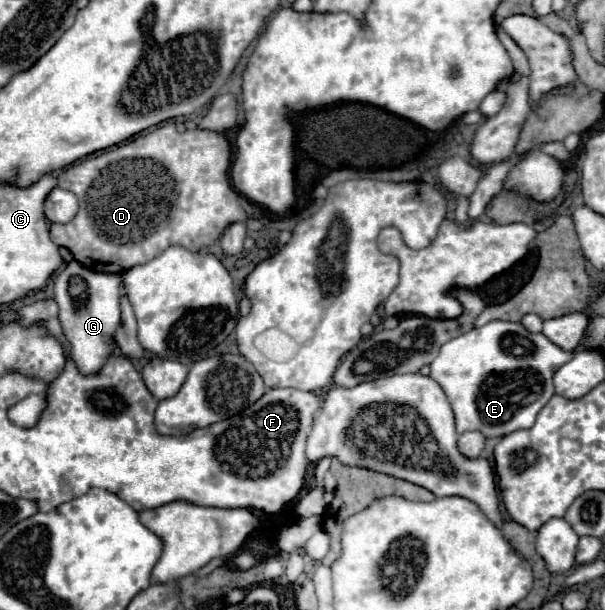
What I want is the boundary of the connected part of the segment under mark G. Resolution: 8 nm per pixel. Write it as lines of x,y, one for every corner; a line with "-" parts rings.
70,261
54,283
54,299
60,307
58,319
70,343
72,361
82,375
96,375
110,355
114,355
116,347
116,329
120,327
120,275
94,273
78,265
78,261

